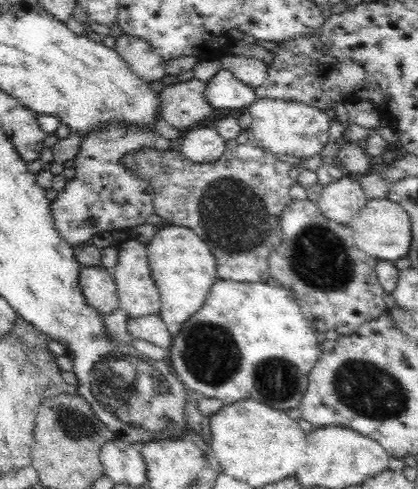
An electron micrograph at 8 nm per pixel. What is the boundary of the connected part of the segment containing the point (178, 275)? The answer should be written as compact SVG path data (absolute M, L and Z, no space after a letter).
M181 226L159 229L147 249L149 269L160 294L160 317L173 340L189 317L201 308L211 287L219 280L217 262L205 242L189 228Z

